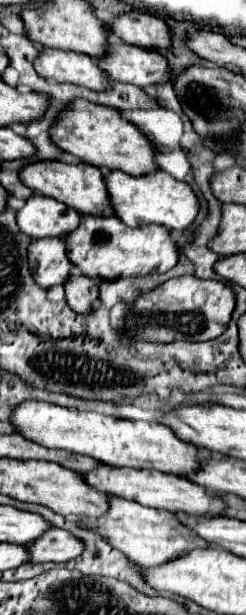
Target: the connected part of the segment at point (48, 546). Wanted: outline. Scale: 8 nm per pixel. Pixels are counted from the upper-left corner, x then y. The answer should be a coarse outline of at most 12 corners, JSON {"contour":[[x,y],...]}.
{"contour":[[51,528],[29,544],[31,562],[67,562],[83,540]]}

